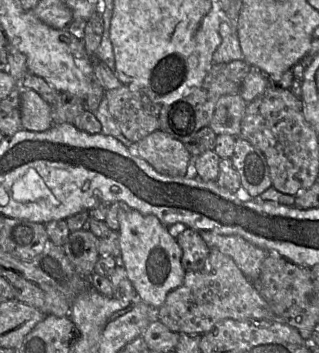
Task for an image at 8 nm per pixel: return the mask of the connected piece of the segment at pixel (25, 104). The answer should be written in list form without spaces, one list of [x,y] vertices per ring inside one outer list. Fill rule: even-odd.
[[[22,89],[20,102],[22,128],[43,132],[53,126],[51,105],[33,89]]]

